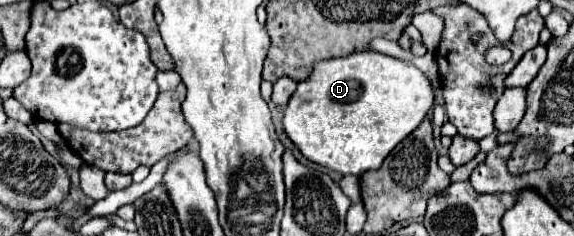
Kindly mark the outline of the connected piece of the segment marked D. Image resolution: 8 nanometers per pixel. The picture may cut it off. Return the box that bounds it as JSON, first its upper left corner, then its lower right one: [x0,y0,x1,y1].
[284,51,434,175]

